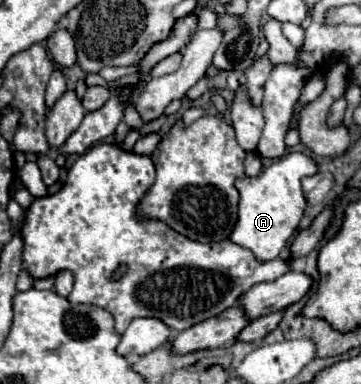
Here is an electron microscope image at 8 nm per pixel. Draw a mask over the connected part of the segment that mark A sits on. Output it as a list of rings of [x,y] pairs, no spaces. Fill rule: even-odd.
[[[292,152],[278,158],[262,174],[254,178],[236,180],[236,188],[240,192],[240,206],[238,206],[238,224],[230,234],[230,240],[242,248],[252,250],[252,254],[262,262],[278,258],[304,216],[306,198],[302,194],[300,182],[302,178],[314,176],[318,172],[320,166],[310,156],[302,152]]]

